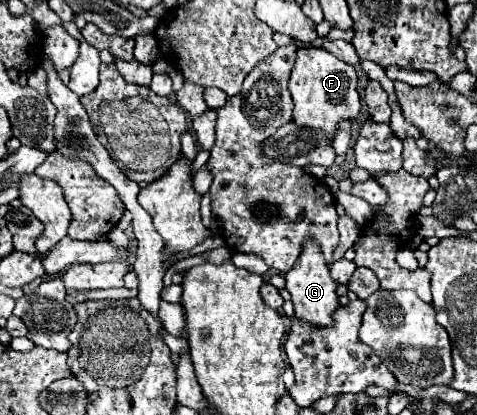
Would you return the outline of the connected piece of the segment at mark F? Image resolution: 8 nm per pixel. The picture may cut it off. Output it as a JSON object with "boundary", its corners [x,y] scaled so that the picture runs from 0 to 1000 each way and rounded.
{"boundary":[[[623,118],[606,219],[618,248],[614,292],[648,311],[677,311],[690,325],[706,320],[706,296],[715,287],[744,287],[757,263],[744,161],[681,118]]]}

